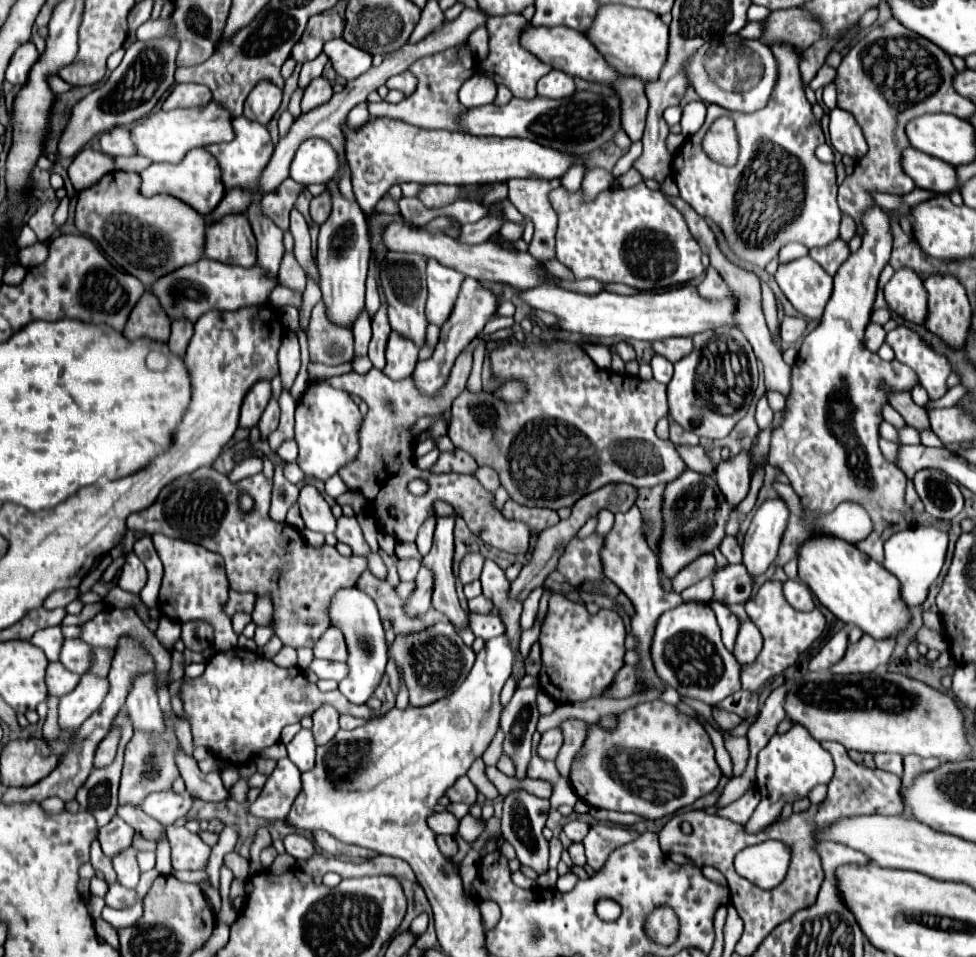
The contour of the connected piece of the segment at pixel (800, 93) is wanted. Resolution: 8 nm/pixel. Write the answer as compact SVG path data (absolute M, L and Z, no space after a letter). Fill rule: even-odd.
M770 47L778 63L778 81L772 91L772 99L766 107L754 113L732 113L720 111L720 105L708 105L708 115L698 133L690 135L686 143L674 155L674 181L680 189L680 197L702 217L710 217L726 235L732 251L742 259L758 267L766 267L778 251L790 243L804 243L808 249L824 247L838 237L840 209L836 203L836 169L832 163L822 163L816 159L814 151L824 143L824 133L812 115L812 105L804 95L804 83L800 77L800 53L792 47ZM728 115L736 123L740 139L740 157L734 167L718 165L702 151L702 137L714 119Z

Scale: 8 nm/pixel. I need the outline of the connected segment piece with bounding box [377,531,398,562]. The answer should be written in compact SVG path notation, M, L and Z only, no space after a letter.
M378 531L377 540L378 540L379 548L384 552L388 553L388 555L390 555L397 562L398 557L396 556L394 551L396 539L383 533L382 531Z

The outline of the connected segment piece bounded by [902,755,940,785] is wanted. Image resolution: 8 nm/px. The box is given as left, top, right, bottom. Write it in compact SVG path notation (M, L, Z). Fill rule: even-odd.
M906 755L904 757L904 777L902 777L902 783L908 785L918 773L930 771L930 769L934 769L938 765L940 765L940 759L936 759L936 757L924 759L924 757L918 757L918 755Z

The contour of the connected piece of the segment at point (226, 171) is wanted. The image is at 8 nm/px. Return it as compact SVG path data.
M244 115L236 117L232 125L234 125L234 131L236 131L234 141L216 143L216 145L210 145L206 149L218 159L218 163L222 167L222 181L224 181L226 189L228 187L254 187L256 179L260 179L260 171L264 171L264 167L268 165L268 159L272 157L274 143L270 139L266 125L250 121Z

